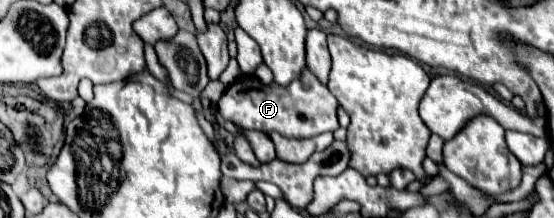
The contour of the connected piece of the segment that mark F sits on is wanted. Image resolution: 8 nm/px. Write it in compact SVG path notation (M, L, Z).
M308 69L288 87L280 87L276 83L266 87L254 75L242 75L224 91L222 99L218 101L218 113L224 119L238 123L244 129L262 133L276 131L282 137L316 137L326 131L334 133L340 127L336 107L336 97Z

